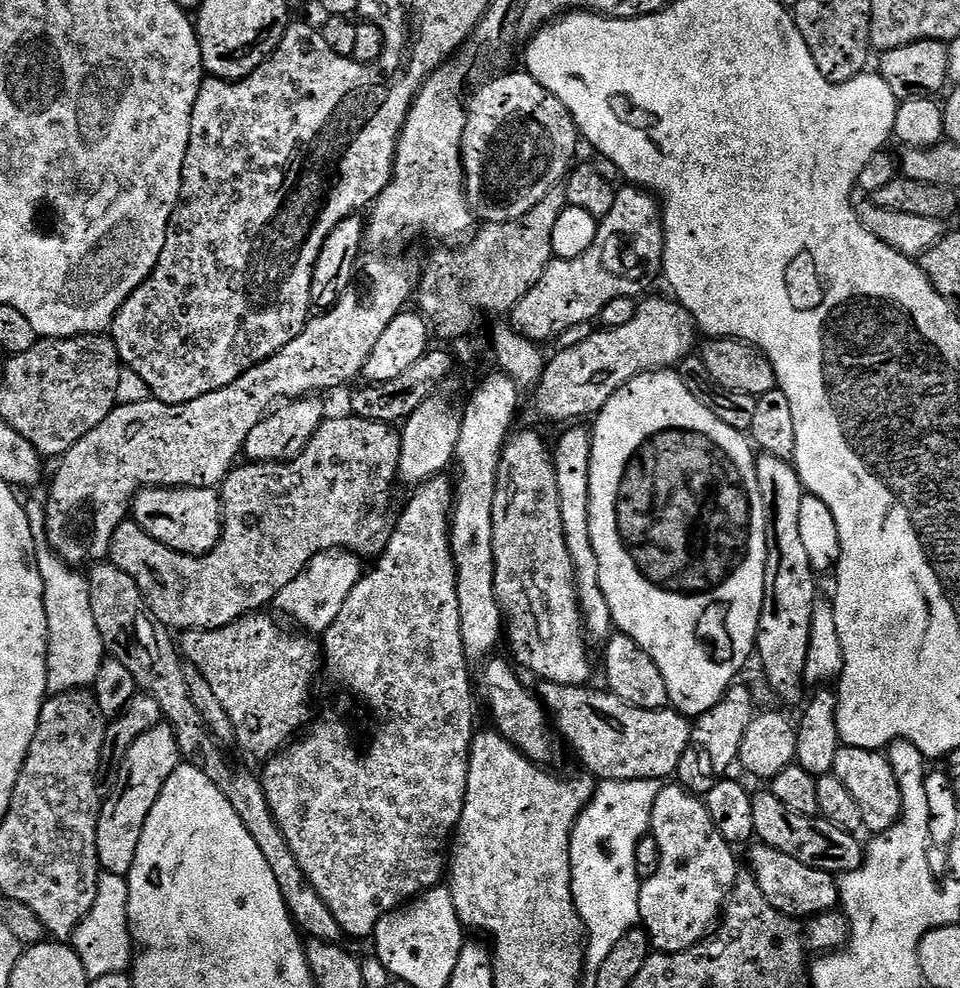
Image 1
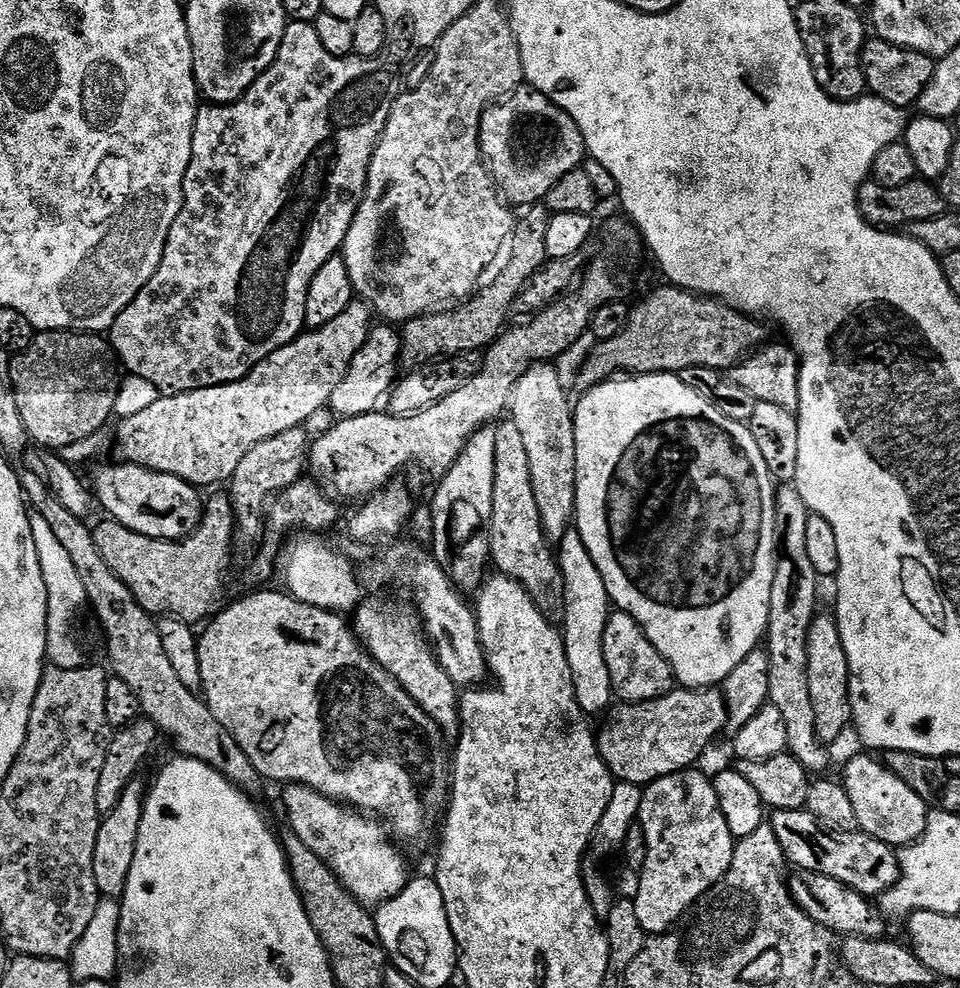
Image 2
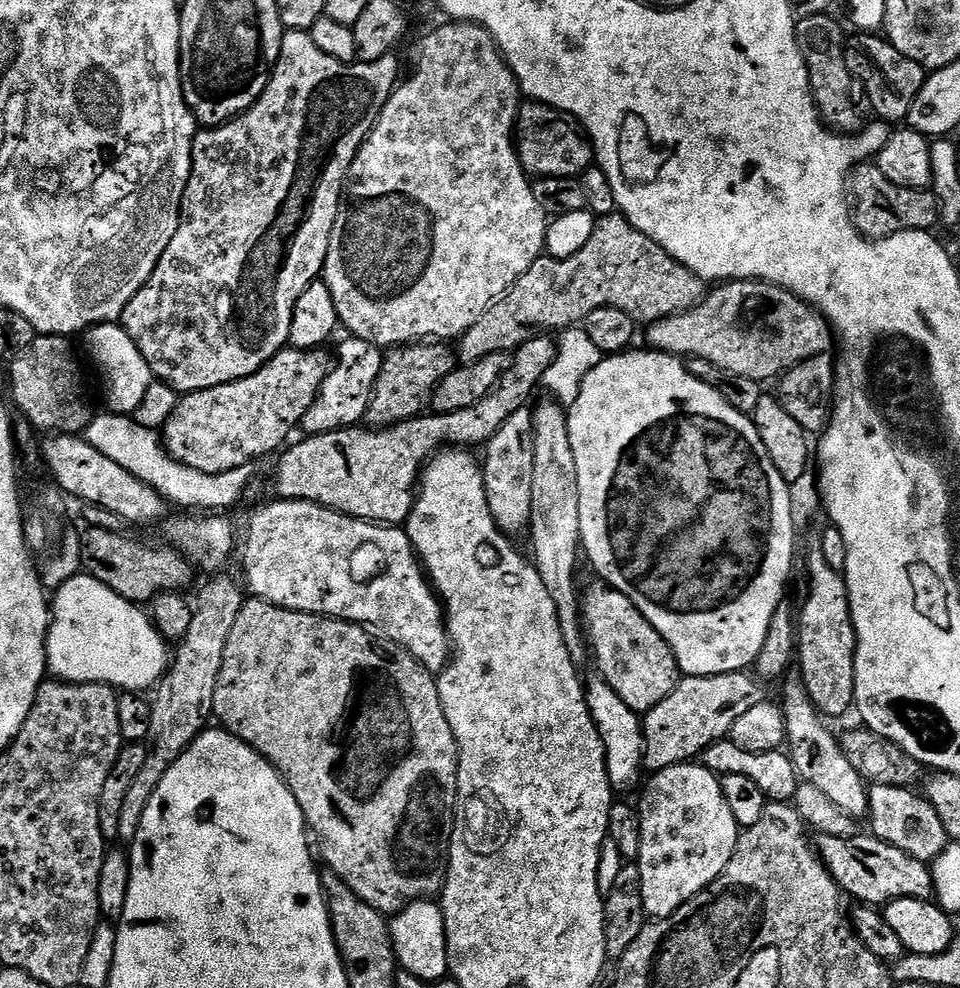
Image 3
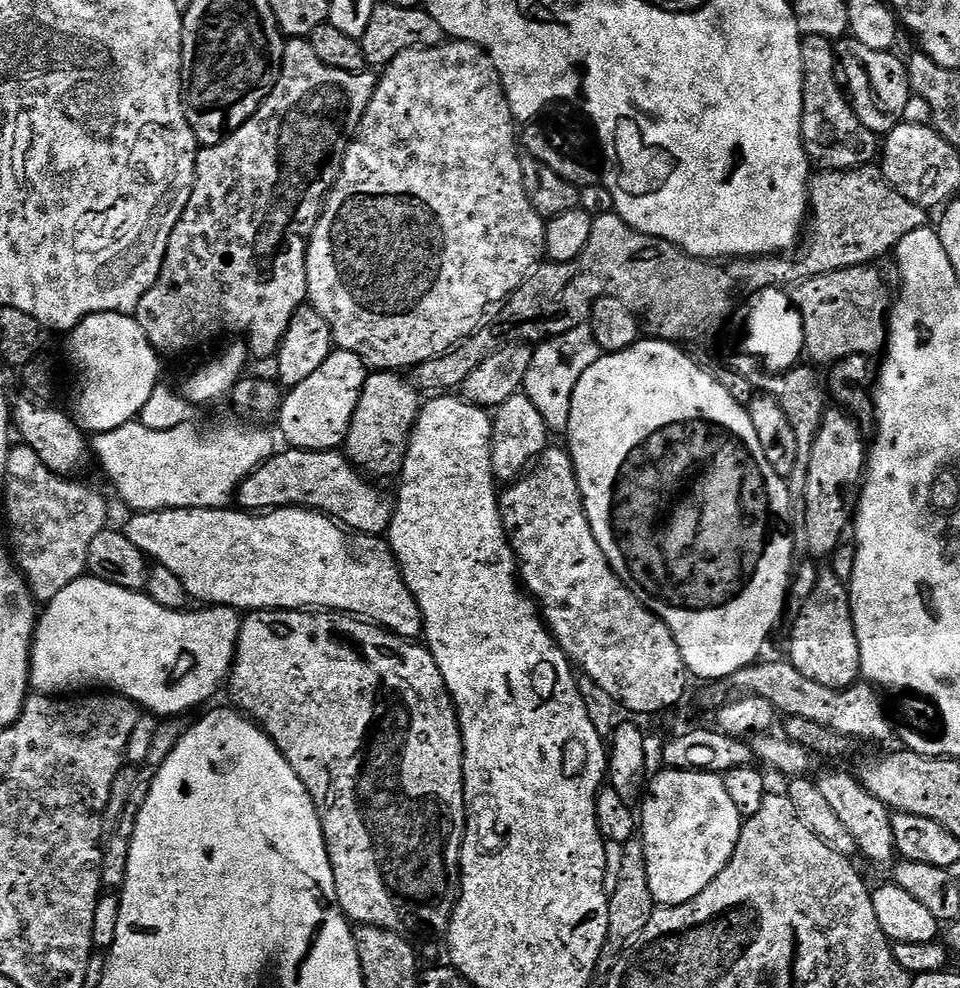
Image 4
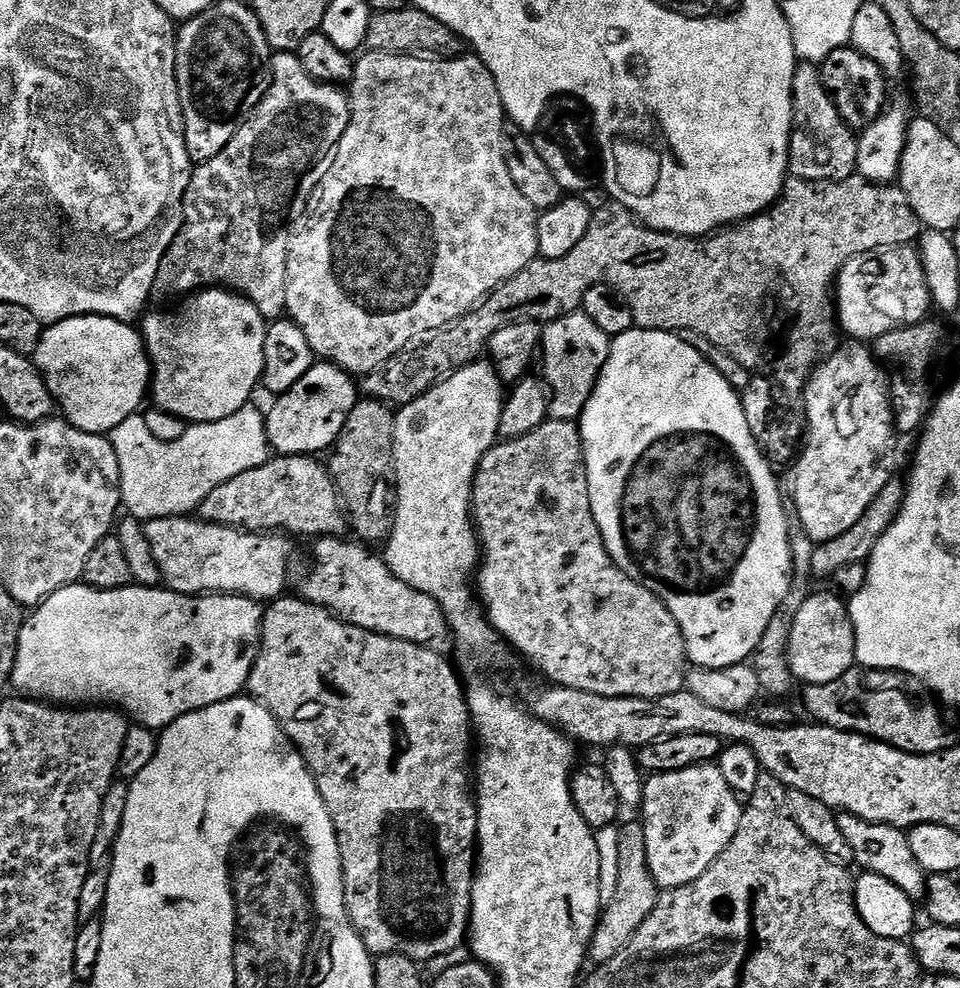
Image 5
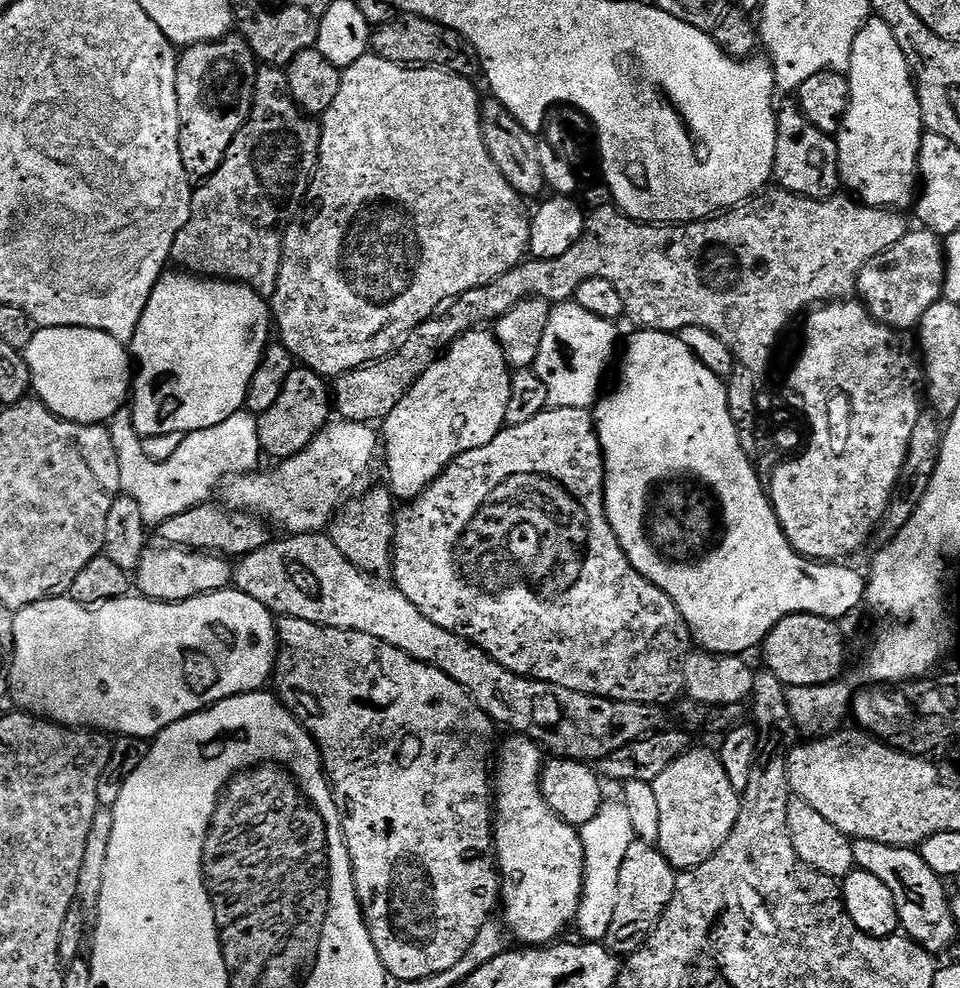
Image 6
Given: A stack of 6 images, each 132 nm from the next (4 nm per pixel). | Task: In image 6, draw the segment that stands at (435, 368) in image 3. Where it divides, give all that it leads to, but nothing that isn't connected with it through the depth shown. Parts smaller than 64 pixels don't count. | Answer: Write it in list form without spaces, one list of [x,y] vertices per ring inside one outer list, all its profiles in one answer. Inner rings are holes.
[[[387,487],[372,488],[357,504],[349,503],[341,507],[332,517],[326,534],[342,550],[344,557],[358,570],[375,580],[388,582],[392,580],[392,540],[396,536],[397,505]],[[393,504],[393,505],[392,505]],[[349,507],[349,508],[348,508]]]

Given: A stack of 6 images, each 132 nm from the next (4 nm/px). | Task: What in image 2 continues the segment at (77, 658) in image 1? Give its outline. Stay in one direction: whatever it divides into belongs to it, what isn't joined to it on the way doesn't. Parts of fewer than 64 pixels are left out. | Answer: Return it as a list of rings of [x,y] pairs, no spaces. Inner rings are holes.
[[[29,511],[30,530],[34,534],[34,550],[38,550],[38,566],[42,566],[42,582],[46,582],[46,646],[47,663],[53,668],[74,670],[85,667],[84,648],[76,637],[76,623],[80,620],[80,611],[86,608],[88,599],[82,587],[82,577],[78,574],[70,554],[58,542],[54,529],[46,523],[42,514]]]

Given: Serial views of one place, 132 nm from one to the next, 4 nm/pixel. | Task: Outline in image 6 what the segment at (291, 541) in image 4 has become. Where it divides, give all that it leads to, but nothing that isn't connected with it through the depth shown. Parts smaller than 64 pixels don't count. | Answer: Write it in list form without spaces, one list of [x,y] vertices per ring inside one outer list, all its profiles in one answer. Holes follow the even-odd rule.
[[[149,546],[145,548],[136,567],[134,588],[147,600],[177,604],[195,596],[205,596],[208,592],[217,592],[229,587],[232,584],[233,571],[233,565],[219,554],[192,552],[188,548]]]

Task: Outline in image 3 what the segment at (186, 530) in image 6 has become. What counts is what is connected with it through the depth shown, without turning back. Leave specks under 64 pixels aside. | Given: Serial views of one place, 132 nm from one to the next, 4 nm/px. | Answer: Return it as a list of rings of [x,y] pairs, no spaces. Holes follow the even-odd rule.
[[[538,334],[533,340],[527,340],[521,348],[511,353],[508,368],[497,382],[496,389],[482,402],[474,402],[474,406],[466,406],[466,410],[446,412],[443,414],[421,414],[412,420],[396,424],[392,428],[373,428],[371,426],[353,426],[339,428],[336,432],[323,432],[317,436],[309,435],[308,440],[289,447],[283,453],[280,465],[276,468],[276,496],[286,500],[308,500],[321,508],[333,508],[355,520],[367,520],[374,524],[385,526],[400,526],[407,521],[412,512],[414,493],[418,481],[429,459],[445,446],[487,445],[498,430],[502,430],[502,422],[510,418],[519,408],[529,403],[535,388],[541,387],[546,370],[550,370],[550,362],[556,357],[557,341],[548,334]]]

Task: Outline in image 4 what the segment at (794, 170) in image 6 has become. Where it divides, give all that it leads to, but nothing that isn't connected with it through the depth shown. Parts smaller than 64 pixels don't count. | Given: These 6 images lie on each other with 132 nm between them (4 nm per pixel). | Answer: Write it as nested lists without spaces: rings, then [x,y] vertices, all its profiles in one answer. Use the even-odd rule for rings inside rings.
[[[804,36],[800,41],[804,71],[800,121],[804,149],[808,152],[809,161],[824,170],[863,168],[877,159],[878,137],[862,126],[851,99],[845,89],[844,92],[840,89],[840,80],[836,77],[838,48],[832,44],[835,43],[826,36]]]

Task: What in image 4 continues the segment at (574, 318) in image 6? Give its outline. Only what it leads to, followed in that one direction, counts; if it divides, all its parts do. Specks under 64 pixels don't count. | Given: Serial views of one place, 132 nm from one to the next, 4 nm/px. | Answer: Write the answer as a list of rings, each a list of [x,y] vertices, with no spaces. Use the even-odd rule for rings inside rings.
[[[581,326],[561,336],[551,336],[549,340],[537,343],[532,353],[530,370],[524,379],[523,395],[534,402],[538,414],[553,433],[563,433],[570,422],[570,402],[574,398],[574,386],[600,360],[602,353],[591,327]]]

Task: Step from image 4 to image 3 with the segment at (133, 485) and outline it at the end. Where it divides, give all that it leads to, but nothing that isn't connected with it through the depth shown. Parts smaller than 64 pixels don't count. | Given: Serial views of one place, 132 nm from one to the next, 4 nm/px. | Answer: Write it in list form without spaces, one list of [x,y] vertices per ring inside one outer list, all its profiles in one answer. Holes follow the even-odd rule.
[[[102,412],[102,415],[95,415],[84,431],[84,438],[100,454],[158,490],[169,505],[176,507],[177,504],[180,510],[228,510],[224,508],[232,508],[240,499],[245,499],[248,486],[254,480],[251,467],[226,470],[222,474],[202,474],[202,470],[178,462],[165,451],[155,429],[143,427],[126,414]]]

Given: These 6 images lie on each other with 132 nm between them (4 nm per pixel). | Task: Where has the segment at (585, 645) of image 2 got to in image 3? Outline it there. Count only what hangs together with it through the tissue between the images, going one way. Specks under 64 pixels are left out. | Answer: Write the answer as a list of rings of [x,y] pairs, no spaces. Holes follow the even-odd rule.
[[[599,678],[587,681],[584,697],[590,718],[594,718],[594,726],[598,726],[598,734],[602,738],[606,774],[613,793],[628,792],[636,783],[641,783],[640,772],[644,768],[644,722],[641,713],[630,710],[630,706],[626,706],[626,702],[610,690],[608,683]]]

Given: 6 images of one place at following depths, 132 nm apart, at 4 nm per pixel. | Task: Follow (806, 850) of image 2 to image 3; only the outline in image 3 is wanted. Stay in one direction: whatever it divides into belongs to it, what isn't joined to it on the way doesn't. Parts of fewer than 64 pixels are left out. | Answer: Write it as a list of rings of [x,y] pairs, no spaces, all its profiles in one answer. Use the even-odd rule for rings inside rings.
[[[871,834],[850,838],[820,836],[818,855],[828,867],[829,874],[840,883],[849,897],[860,904],[887,906],[891,900],[914,898],[927,900],[933,895],[932,870],[925,861],[914,858]]]

